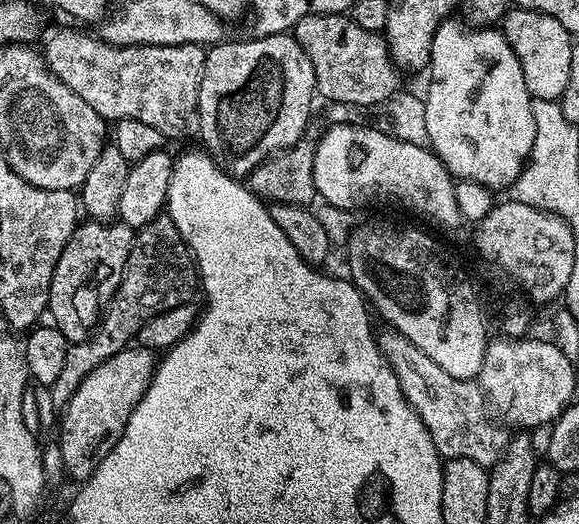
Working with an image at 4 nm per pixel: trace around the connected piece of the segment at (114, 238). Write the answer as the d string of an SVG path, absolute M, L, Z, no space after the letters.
M92 219L86 222L86 225L85 222L78 224L67 247L63 247L63 255L59 255L59 263L55 263L49 288L48 316L71 343L86 341L101 320L105 306L115 295L125 274L129 244L134 235L134 230L120 223Z

